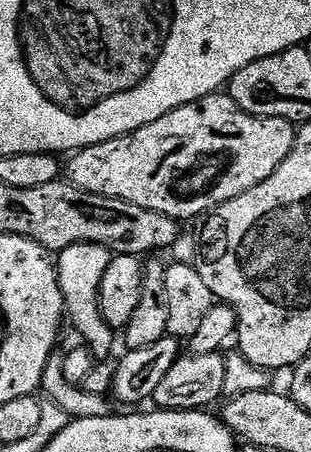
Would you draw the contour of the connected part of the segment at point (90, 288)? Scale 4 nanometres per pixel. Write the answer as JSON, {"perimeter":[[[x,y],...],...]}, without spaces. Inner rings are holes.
{"perimeter":[[[75,243],[71,247],[60,250],[56,254],[57,282],[63,295],[65,317],[73,324],[73,329],[82,337],[84,348],[92,351],[94,358],[109,359],[113,353],[113,330],[103,319],[103,311],[99,307],[99,287],[103,283],[103,275],[107,275],[107,267],[111,267],[114,253],[99,243]]]}

